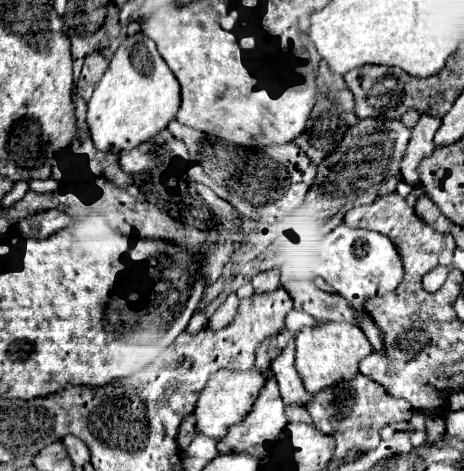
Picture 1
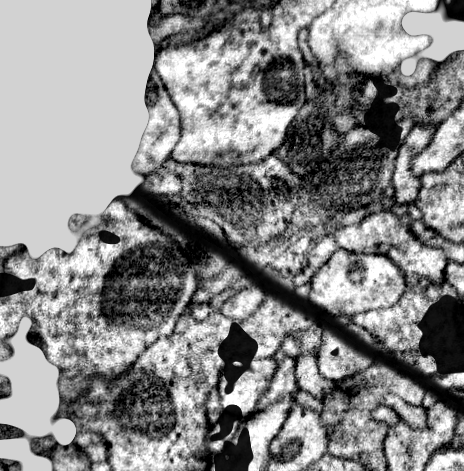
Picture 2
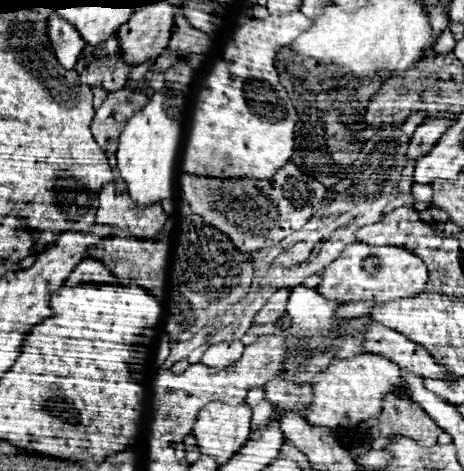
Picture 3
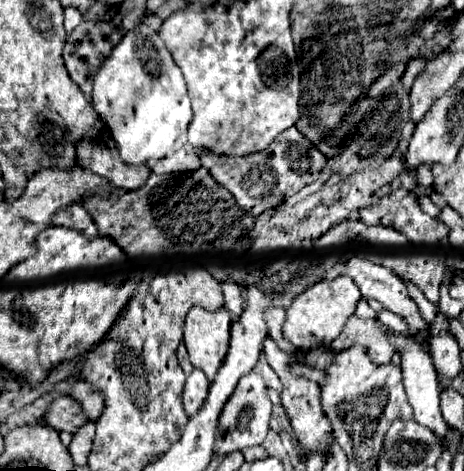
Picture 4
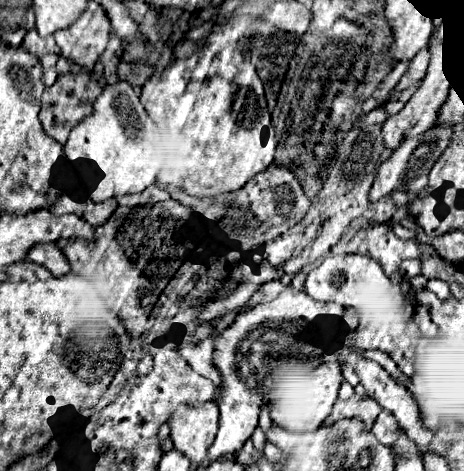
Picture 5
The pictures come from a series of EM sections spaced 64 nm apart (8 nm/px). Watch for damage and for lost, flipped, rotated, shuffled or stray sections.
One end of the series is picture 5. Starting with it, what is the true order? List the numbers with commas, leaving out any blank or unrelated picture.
5, 4, 3, 2, 1

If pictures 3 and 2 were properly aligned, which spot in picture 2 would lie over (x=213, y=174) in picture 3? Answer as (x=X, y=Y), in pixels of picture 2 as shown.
(x=216, y=168)

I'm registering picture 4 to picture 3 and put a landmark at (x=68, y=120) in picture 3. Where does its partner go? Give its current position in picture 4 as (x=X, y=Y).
(x=38, y=42)

